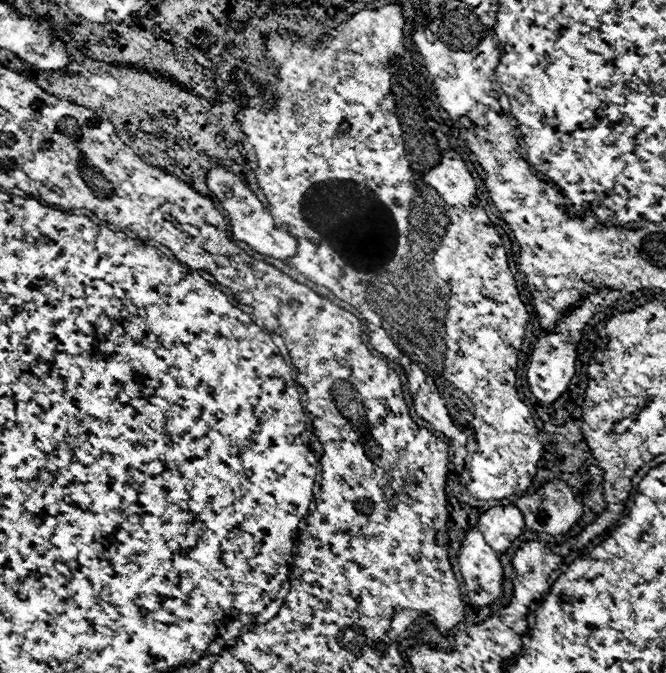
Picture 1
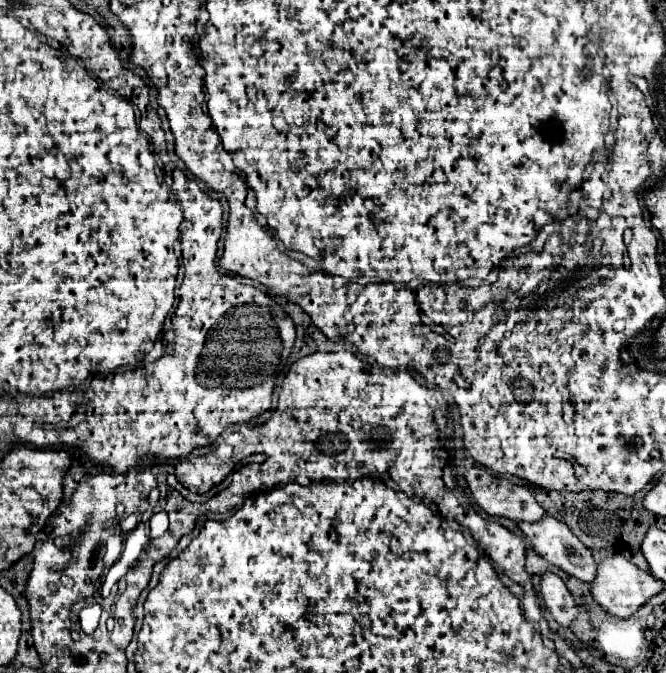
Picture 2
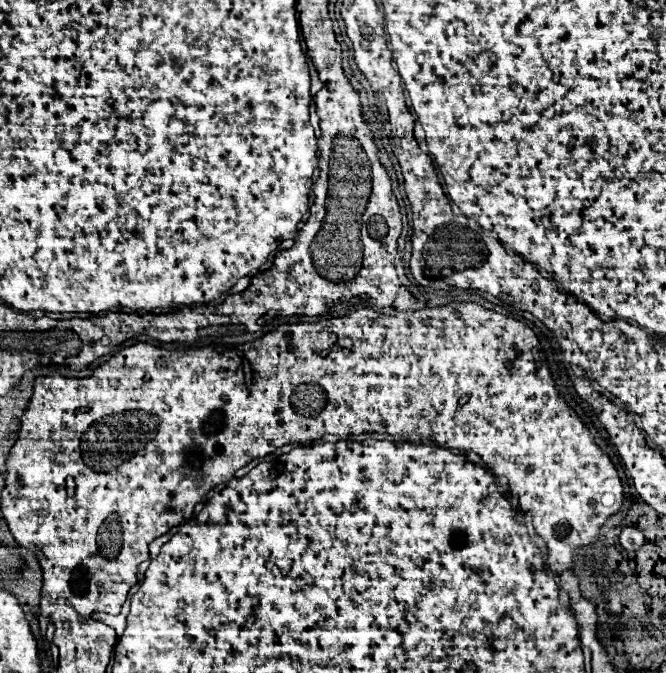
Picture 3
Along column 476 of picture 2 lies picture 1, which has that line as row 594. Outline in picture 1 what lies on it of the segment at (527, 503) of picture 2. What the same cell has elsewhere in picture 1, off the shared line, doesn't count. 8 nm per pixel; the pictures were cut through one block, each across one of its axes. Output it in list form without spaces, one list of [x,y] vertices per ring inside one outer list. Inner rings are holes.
[[[470,530],[460,548],[460,572],[466,584],[466,596],[476,606],[488,606],[496,602],[502,592],[504,568],[496,552],[486,544],[478,530]]]

